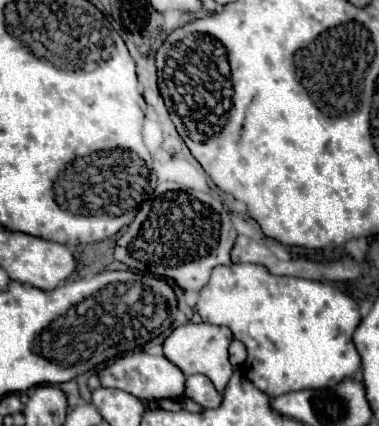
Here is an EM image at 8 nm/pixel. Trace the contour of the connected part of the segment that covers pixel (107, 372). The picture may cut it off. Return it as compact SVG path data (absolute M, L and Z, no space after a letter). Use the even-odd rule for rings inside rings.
M134 352L134 354L126 354L122 358L118 358L112 366L104 368L100 372L102 378L102 386L104 388L118 388L124 390L132 396L136 396L138 400L182 400L184 392L186 392L186 376L184 372L180 372L180 368L176 364L172 364L166 356L150 356L144 352Z

